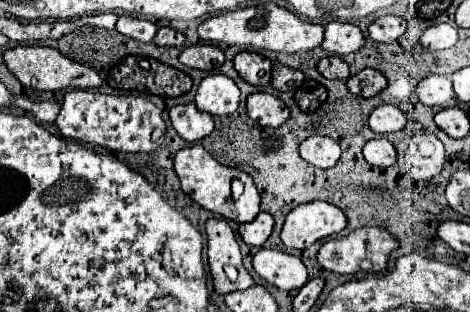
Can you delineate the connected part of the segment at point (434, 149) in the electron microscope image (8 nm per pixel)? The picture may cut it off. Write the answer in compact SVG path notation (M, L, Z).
M417 131L409 139L405 153L405 165L413 179L431 179L441 173L445 163L443 143L427 131Z

